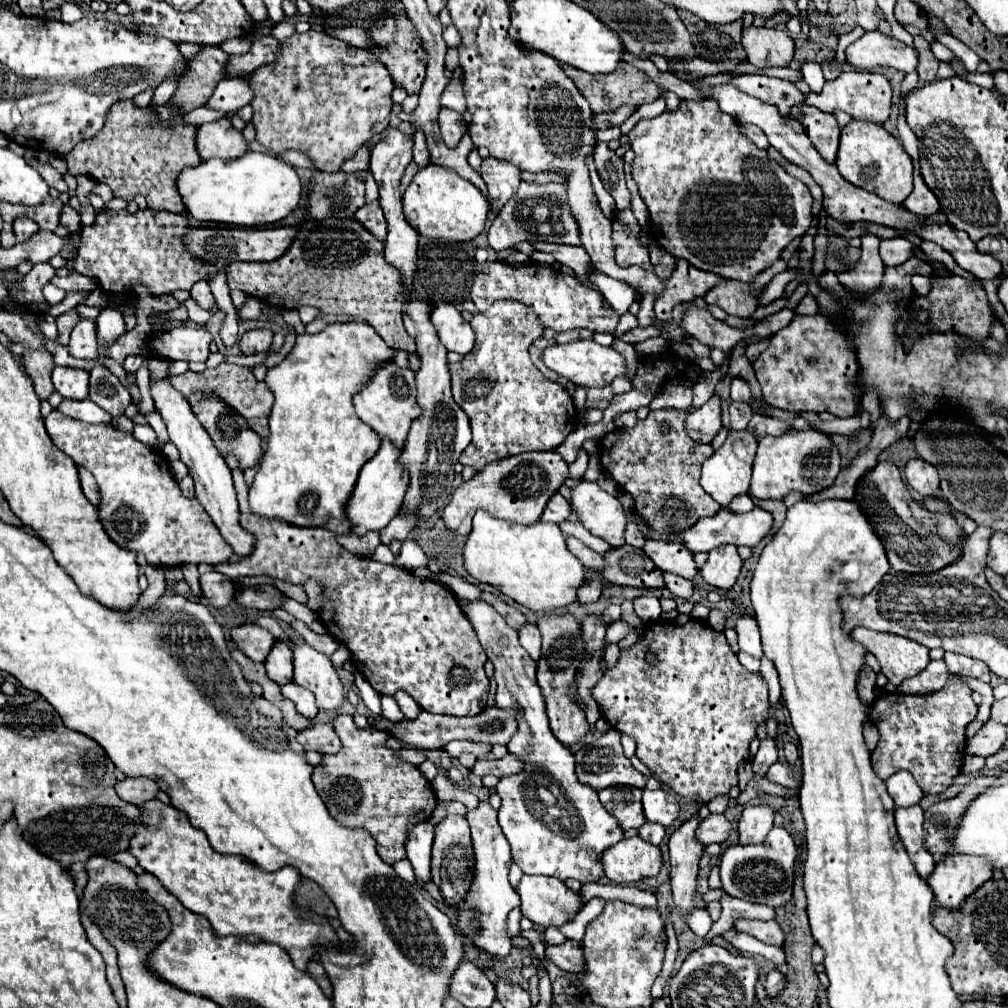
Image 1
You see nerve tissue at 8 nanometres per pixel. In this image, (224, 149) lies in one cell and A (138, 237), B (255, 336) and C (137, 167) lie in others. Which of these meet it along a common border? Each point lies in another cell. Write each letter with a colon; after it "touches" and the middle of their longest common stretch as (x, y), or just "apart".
A: apart
B: apart
C: touches (195, 145)

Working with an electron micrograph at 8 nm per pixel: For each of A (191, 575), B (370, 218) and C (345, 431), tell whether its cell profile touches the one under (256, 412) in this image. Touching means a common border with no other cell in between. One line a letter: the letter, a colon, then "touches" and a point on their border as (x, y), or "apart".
A: apart
B: apart
C: touches (271, 406)

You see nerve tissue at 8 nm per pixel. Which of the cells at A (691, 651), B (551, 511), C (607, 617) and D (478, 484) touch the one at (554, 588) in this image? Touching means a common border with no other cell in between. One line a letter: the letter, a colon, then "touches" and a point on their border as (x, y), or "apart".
A: apart
B: touches (549, 521)
C: apart
D: touches (497, 518)

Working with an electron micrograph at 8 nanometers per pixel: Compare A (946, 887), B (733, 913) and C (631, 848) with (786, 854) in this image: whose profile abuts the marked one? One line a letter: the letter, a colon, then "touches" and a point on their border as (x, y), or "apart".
A: apart
B: touches (753, 902)
C: apart

